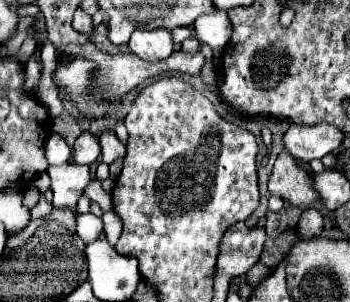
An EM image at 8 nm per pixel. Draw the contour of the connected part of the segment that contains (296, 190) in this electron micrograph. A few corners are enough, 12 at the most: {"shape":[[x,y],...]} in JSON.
{"shape":[[282,150],[268,180],[272,196],[308,208],[320,202],[312,176]]}

